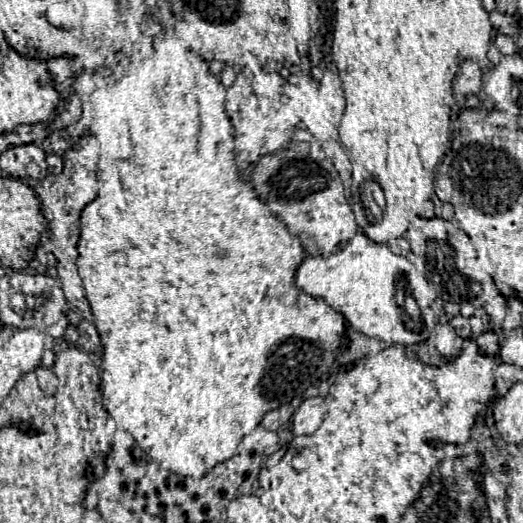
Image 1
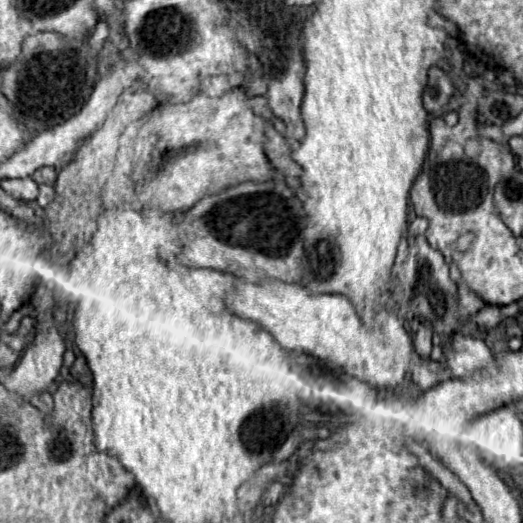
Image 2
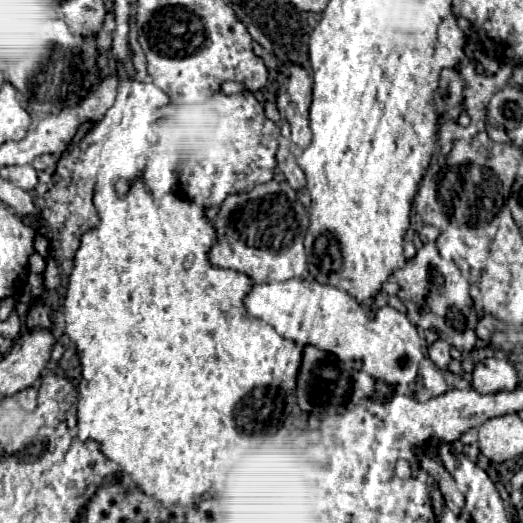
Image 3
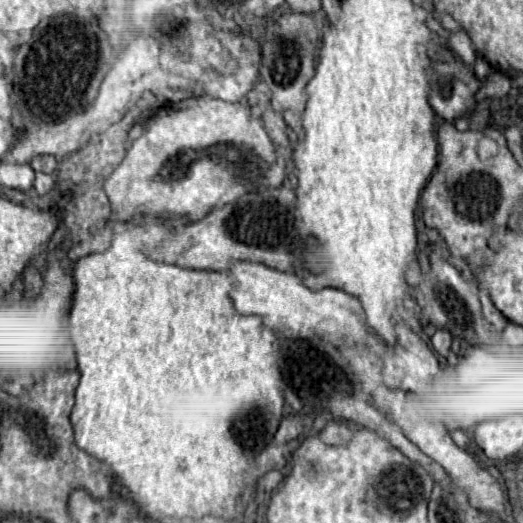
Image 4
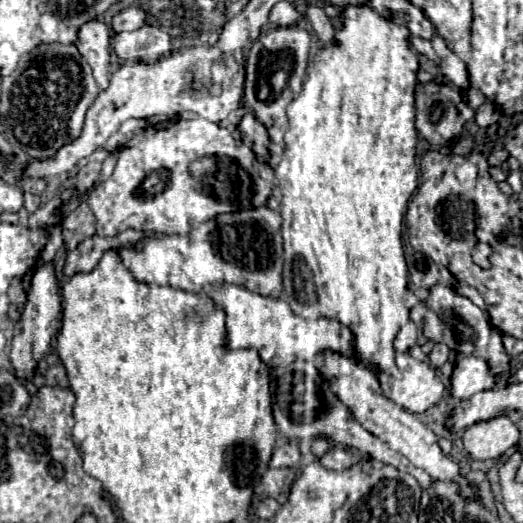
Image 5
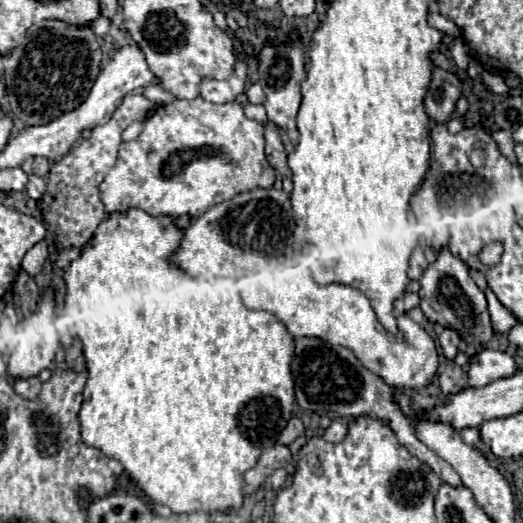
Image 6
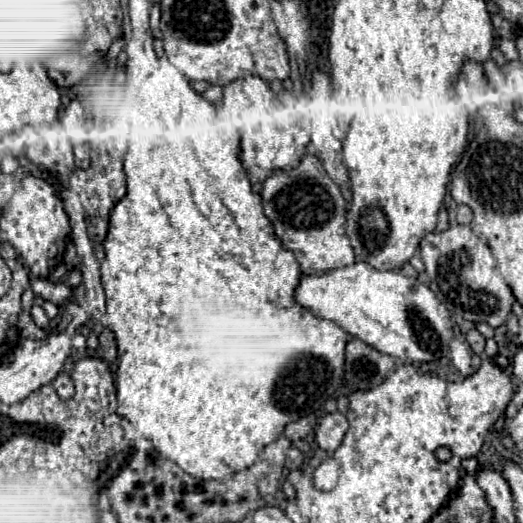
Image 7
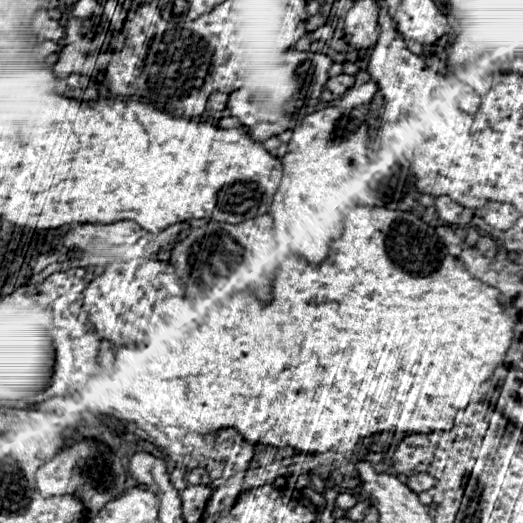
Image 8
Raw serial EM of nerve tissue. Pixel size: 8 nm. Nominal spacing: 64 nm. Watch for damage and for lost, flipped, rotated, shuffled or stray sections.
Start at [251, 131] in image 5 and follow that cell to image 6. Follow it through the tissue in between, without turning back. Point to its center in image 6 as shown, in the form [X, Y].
[275, 152]

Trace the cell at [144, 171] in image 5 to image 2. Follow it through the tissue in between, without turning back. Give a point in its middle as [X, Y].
[199, 148]

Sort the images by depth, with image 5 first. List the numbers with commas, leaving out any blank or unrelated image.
5, 4, 6, 2, 3, 8, 7, 1

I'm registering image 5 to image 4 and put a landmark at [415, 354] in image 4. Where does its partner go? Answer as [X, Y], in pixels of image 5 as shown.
[411, 372]

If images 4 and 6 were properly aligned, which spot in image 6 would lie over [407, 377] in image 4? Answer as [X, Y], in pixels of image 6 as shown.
[415, 374]

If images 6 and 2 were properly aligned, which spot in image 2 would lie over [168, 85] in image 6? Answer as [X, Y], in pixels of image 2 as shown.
[166, 84]

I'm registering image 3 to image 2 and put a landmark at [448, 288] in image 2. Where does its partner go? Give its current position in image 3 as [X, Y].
[468, 305]

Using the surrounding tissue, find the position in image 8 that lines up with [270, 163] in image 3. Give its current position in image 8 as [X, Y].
[155, 262]

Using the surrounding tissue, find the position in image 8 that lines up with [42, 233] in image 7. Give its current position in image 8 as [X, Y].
[272, 512]

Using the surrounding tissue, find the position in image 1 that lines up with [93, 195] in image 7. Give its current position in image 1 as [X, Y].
[65, 198]

